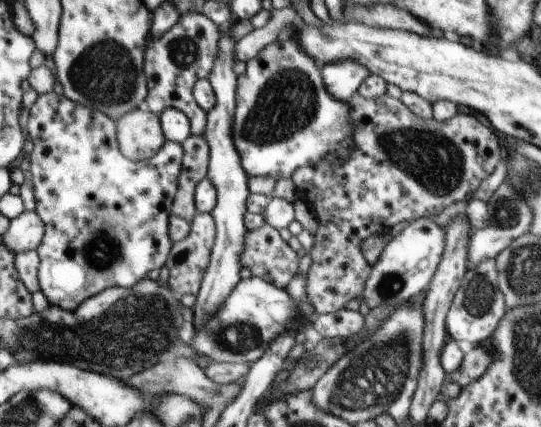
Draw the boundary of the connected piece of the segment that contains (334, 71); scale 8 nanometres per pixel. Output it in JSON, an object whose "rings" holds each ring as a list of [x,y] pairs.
{"rings":[[[349,58],[325,64],[321,71],[327,91],[344,102],[357,94],[363,80],[372,74],[363,64]]]}

